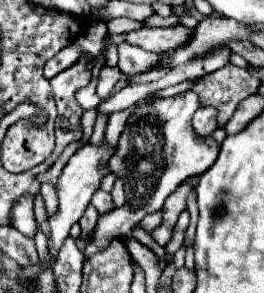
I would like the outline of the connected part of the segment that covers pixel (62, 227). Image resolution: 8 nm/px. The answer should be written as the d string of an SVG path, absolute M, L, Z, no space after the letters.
M100 143L98 147L94 145L84 145L82 149L78 149L70 161L66 163L66 167L62 169L58 183L56 183L56 195L58 195L58 211L48 215L48 255L50 255L50 263L54 263L54 259L58 257L58 251L62 247L62 243L70 237L70 227L80 221L80 217L84 215L86 207L90 205L90 199L94 195L94 191L100 187L102 177L108 173L108 159L112 157L114 147L108 147L106 143Z

